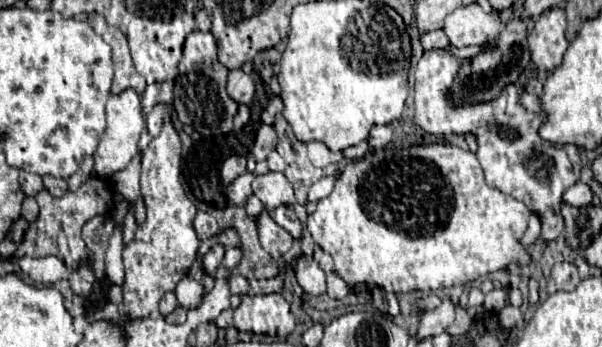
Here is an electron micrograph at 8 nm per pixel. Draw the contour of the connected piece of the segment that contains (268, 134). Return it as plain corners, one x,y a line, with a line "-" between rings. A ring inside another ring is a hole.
262,125
258,129
258,137
256,137
256,143
254,143
254,149
252,149
252,155
256,161
262,161
268,157
268,153
276,147
276,131
272,125

